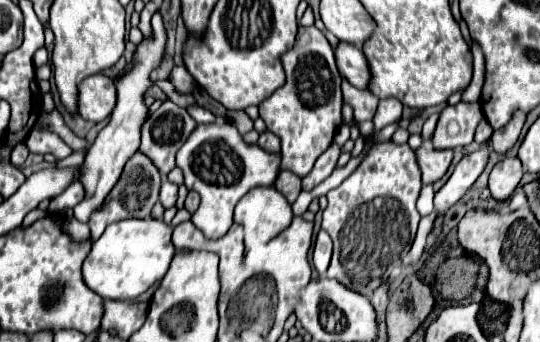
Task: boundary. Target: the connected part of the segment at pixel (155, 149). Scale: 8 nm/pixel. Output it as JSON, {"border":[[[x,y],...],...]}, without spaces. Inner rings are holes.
{"border":[[[165,100],[159,110],[155,110],[147,126],[143,126],[141,152],[151,158],[163,178],[175,168],[175,152],[183,146],[183,140],[193,132],[197,122],[187,114],[185,108]]]}

